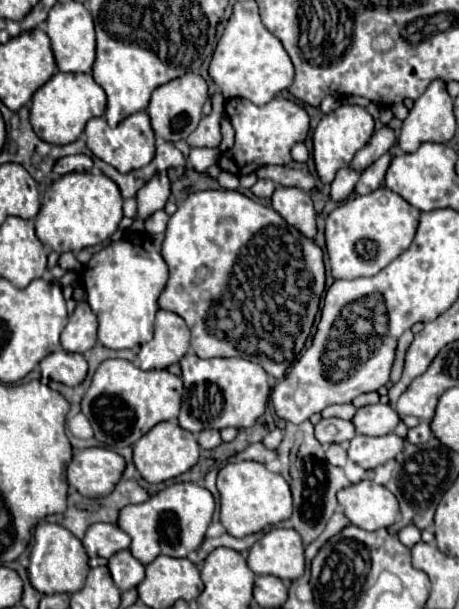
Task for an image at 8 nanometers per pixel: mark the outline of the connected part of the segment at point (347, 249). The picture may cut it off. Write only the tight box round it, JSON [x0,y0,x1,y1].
[325,186,419,278]

